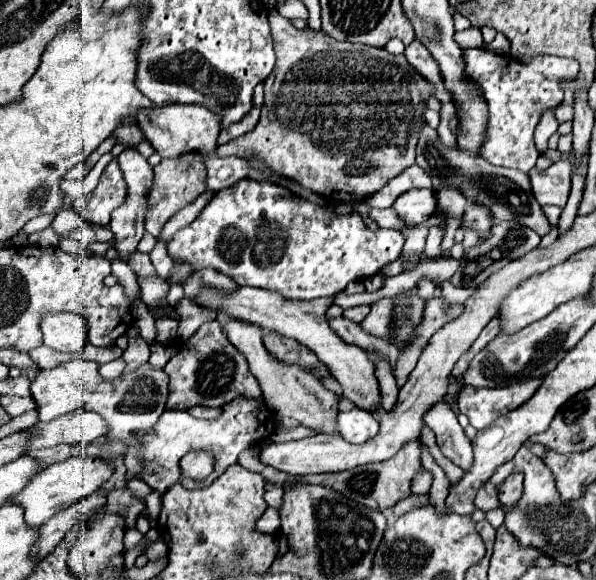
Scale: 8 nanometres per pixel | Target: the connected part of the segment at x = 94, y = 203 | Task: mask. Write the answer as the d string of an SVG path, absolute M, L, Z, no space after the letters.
M110 161L100 177L98 187L84 199L74 201L74 209L88 223L108 225L114 209L122 207L128 197L128 185L116 161Z

